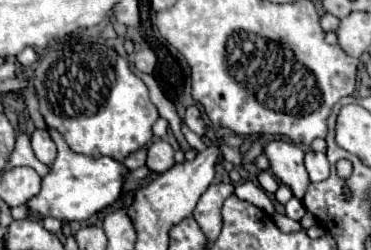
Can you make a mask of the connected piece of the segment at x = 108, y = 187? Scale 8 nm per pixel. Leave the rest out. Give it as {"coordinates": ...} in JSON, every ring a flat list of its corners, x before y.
{"coordinates":[[47,129,47,131,57,145,57,159,51,165,51,171,43,177,39,195,31,197,25,203,25,207,41,217,55,217,63,223,71,223,71,221,85,221,91,215,113,205,121,197,121,187,127,177,125,165,109,157,93,159,93,157,73,153,67,147,65,139,59,135,59,131,55,129]]}

